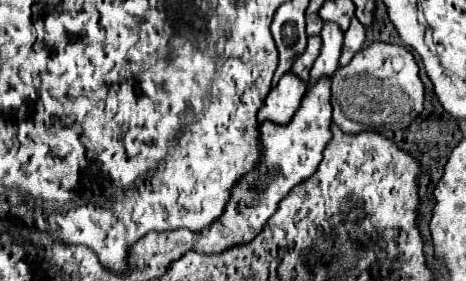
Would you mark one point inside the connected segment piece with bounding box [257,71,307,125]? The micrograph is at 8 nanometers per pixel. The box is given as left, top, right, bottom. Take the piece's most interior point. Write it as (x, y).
(283, 100)

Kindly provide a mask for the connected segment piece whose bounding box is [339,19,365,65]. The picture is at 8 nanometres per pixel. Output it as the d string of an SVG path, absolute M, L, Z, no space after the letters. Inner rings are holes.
M353 19L349 29L345 31L345 43L343 43L339 65L347 65L353 59L353 55L363 49L363 45L365 45L365 27L363 23L357 23L357 19Z

